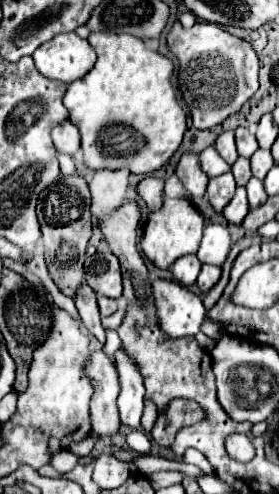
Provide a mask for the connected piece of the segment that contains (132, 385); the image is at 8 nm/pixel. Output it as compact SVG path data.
M123 350L115 354L115 364L119 370L119 382L121 382L121 394L117 400L121 422L131 430L141 430L143 398L145 398L143 378Z

